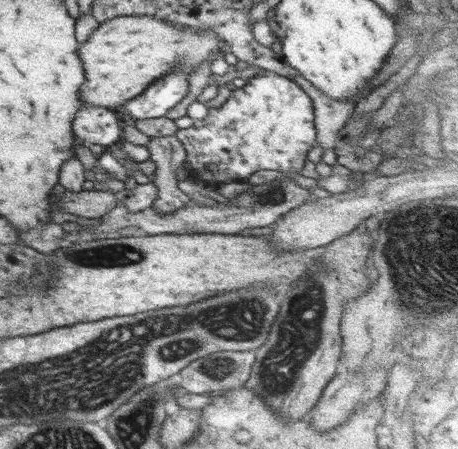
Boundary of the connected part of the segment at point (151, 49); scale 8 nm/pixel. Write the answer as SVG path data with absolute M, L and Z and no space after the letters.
M116 16L100 22L78 50L86 74L80 98L94 107L120 111L124 104L141 95L154 80L166 73L182 69L191 74L202 61L209 58L212 62L210 57L225 44L212 29L172 24L157 16Z

